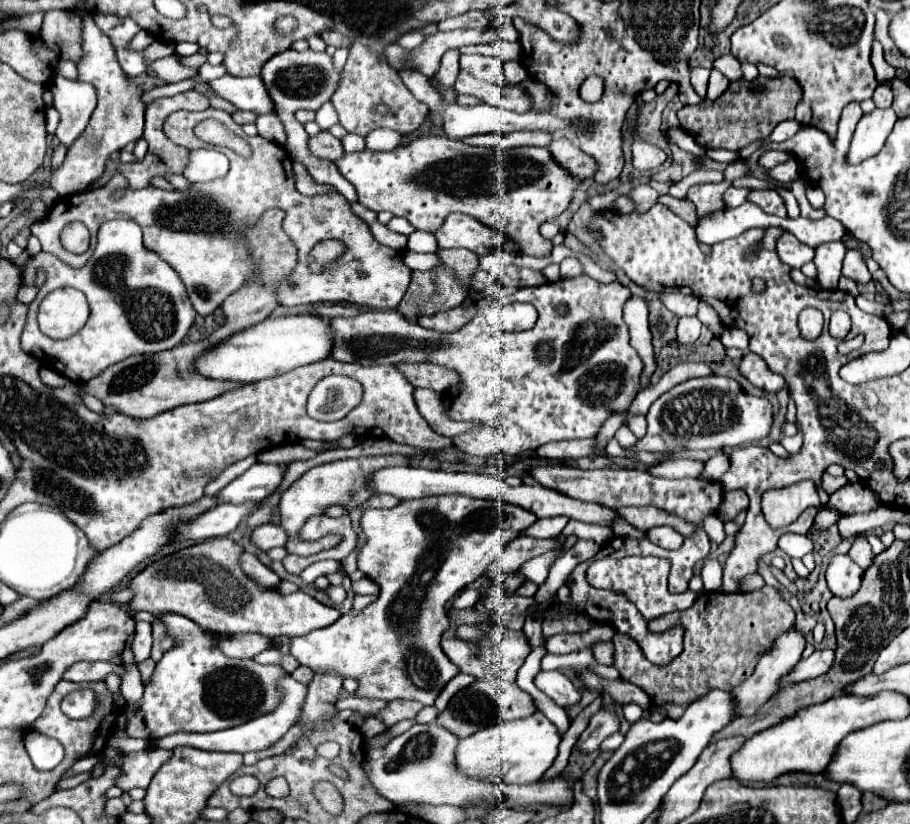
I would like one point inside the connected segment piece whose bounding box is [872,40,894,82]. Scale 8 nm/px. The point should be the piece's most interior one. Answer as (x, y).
(884, 72)

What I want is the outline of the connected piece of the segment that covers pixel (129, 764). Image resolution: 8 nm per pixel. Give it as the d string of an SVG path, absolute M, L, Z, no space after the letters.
M146 750L146 752L128 752L120 764L120 776L116 786L128 792L130 788L146 788L156 774L156 770L170 758L168 750Z

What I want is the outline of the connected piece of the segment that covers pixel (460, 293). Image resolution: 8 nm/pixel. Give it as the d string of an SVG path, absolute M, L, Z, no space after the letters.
M444 266L430 272L412 272L412 282L396 312L402 318L418 320L420 316L434 316L460 306L466 296L468 288L460 286Z

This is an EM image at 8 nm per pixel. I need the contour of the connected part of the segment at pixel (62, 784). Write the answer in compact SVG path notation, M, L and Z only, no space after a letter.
M86 772L86 774L78 774L78 776L74 776L74 778L64 778L64 780L60 780L58 782L58 790L66 790L66 788L74 788L74 786L78 786L78 784L82 784L82 782L86 782L90 778L90 772Z

